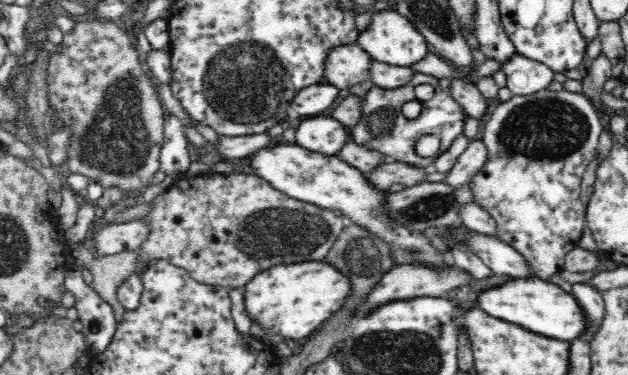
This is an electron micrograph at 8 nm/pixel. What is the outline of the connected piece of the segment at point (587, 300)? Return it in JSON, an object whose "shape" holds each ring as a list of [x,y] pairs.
{"shape":[[[589,281],[575,282],[572,285],[571,294],[577,298],[579,304],[582,305],[583,311],[587,313],[587,319],[589,319],[590,332],[587,332],[585,336],[581,336],[581,339],[590,342],[592,334],[597,328],[598,322],[604,313],[604,300],[602,292],[593,287]]]}

